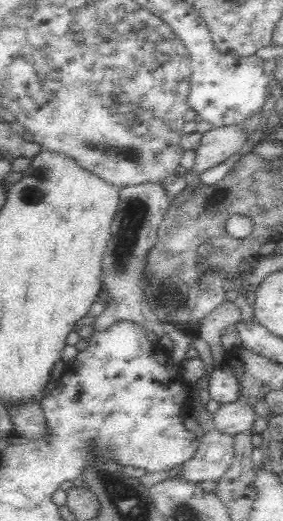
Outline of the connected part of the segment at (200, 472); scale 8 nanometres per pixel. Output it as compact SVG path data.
M217 428L205 430L203 438L193 455L179 468L179 477L201 483L219 480L234 459L234 438Z

